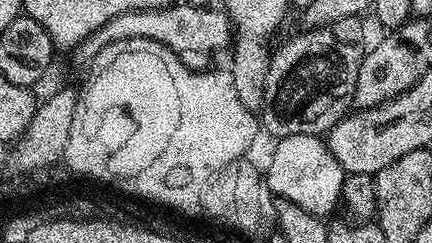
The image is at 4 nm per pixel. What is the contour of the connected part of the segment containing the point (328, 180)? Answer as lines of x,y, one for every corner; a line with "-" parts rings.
321,135
286,136
275,145
272,159
268,162
268,174
266,170
266,185
277,199
298,204
298,208
321,216
328,216
335,206
341,205
340,193
345,171
331,154
327,141

